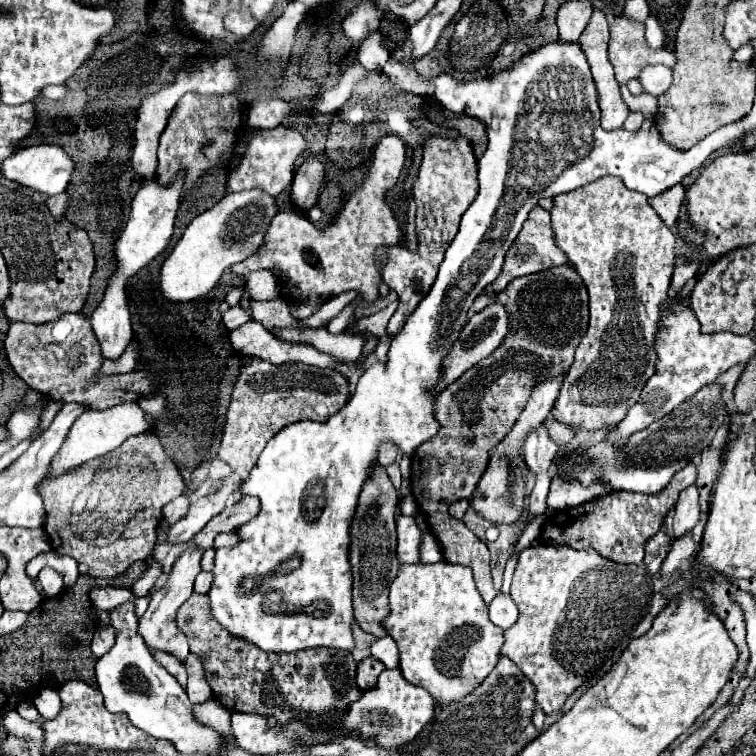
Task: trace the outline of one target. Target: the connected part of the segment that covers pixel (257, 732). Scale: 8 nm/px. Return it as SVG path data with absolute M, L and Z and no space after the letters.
M232 712L232 732L238 744L252 754L294 752L300 744L324 742L326 732L334 736L332 730L328 728L324 728L322 732L314 732L302 722L268 728L268 722L262 716L252 716L242 712Z

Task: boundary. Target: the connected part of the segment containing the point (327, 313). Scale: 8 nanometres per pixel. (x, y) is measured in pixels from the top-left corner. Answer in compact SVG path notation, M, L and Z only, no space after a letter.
M356 290L342 293L326 302L317 312L302 322L310 328L327 327L330 321L356 297Z

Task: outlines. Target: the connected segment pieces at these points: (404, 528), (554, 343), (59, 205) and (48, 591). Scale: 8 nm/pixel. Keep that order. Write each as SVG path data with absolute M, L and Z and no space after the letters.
M398 516L398 558L400 562L420 562L418 548L420 548L420 536L424 534L414 516Z
M570 264L516 278L504 292L496 294L494 300L504 302L508 308L508 336L492 356L480 360L480 364L464 372L456 384L450 384L438 394L434 416L440 430L432 440L420 444L412 456L412 490L420 510L426 514L428 530L444 548L446 562L474 570L476 588L486 604L496 596L490 578L490 552L462 520L448 514L448 506L472 496L488 466L488 454L510 432L536 380L544 380L548 372L560 372L560 368L568 370L574 360L574 350L588 328L588 292Z
M62 192L60 196L46 196L44 200L46 200L50 212L60 220L64 216L64 212L66 212L66 206L68 206L68 194Z
M42 568L40 574L38 574L38 582L42 584L42 590L44 590L44 596L48 598L54 598L60 590L62 590L62 576L52 570L52 568Z

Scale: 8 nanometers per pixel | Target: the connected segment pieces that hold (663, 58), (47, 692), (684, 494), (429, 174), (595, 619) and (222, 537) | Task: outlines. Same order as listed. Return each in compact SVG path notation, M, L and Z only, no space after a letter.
M620 16L610 18L610 46L608 56L616 72L616 80L626 84L640 74L640 68L648 64L668 64L676 66L678 58L668 50L650 50L644 40L644 24L632 24L632 20L620 20Z
M44 688L36 694L34 698L34 704L38 708L38 712L44 716L44 718L56 718L56 714L60 712L60 698L58 698L58 692L52 690L52 688Z
M688 486L680 492L676 508L674 508L674 534L680 538L688 530L696 526L700 518L700 506L698 506L698 488Z
M428 136L428 138L424 140L424 158L422 158L420 172L418 172L418 178L416 178L414 188L412 188L412 196L414 196L414 202L416 202L416 236L418 236L418 250L414 250L414 252L412 252L412 250L402 250L400 246L396 246L396 248L388 248L388 250L386 250L386 252L388 252L388 262L386 262L383 266L378 263L382 281L389 285L391 290L396 291L398 295L398 308L396 308L396 312L392 314L390 322L388 322L388 334L390 334L390 336L394 336L394 334L396 334L396 332L404 326L404 320L408 318L408 314L412 314L412 312L416 310L418 302L420 302L420 300L428 294L428 290L432 288L432 284L434 284L434 280L436 280L436 272L438 272L440 260L444 260L444 252L446 252L448 244L454 240L454 236L456 236L456 232L458 232L458 226L460 226L460 216L468 210L468 204L472 204L472 200L476 198L476 192L478 192L478 180L476 180L476 176L478 176L478 164L476 164L476 156L474 156L472 144L470 144L470 140L466 140L466 136L454 136L454 138L446 138L446 136Z
M530 546L520 552L510 588L520 616L512 628L504 630L502 654L510 660L516 660L516 666L524 672L524 676L530 678L536 688L536 704L546 714L562 710L568 696L596 674L596 666L602 666L608 658L612 658L620 642L626 640L640 624L640 620L648 614L652 600L650 580L652 576L644 568L644 564L616 564L604 560L594 550Z
M234 532L218 534L214 539L213 547L215 550L232 546L236 546L236 534L234 534Z

